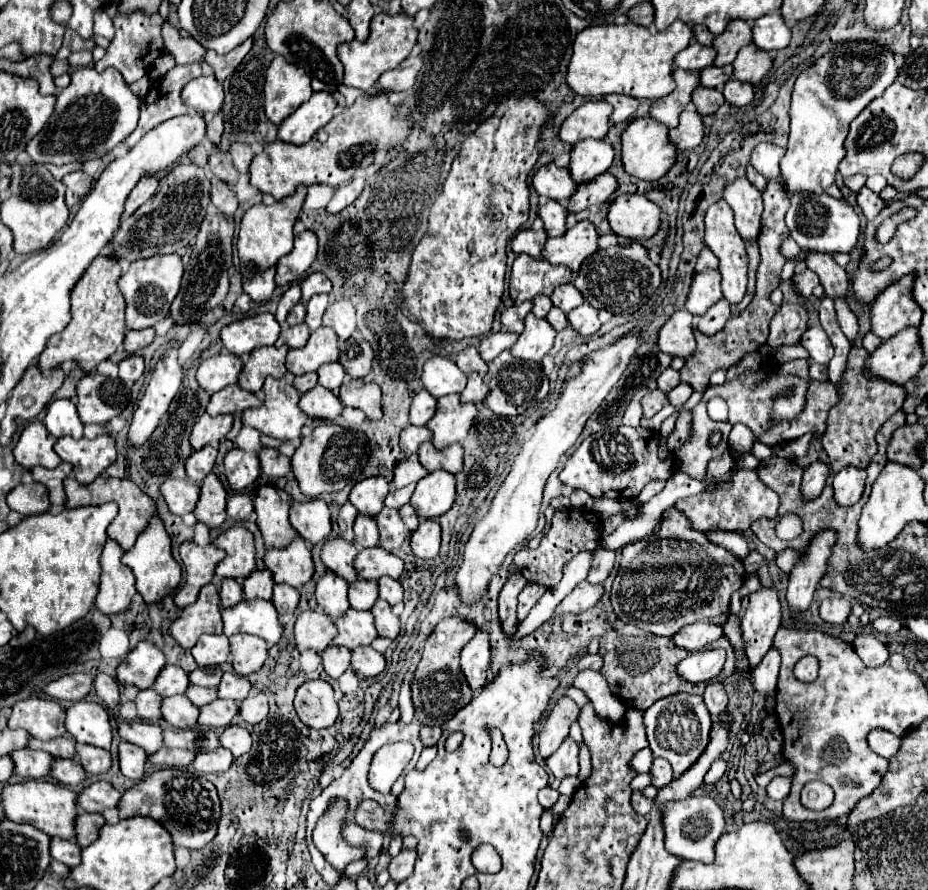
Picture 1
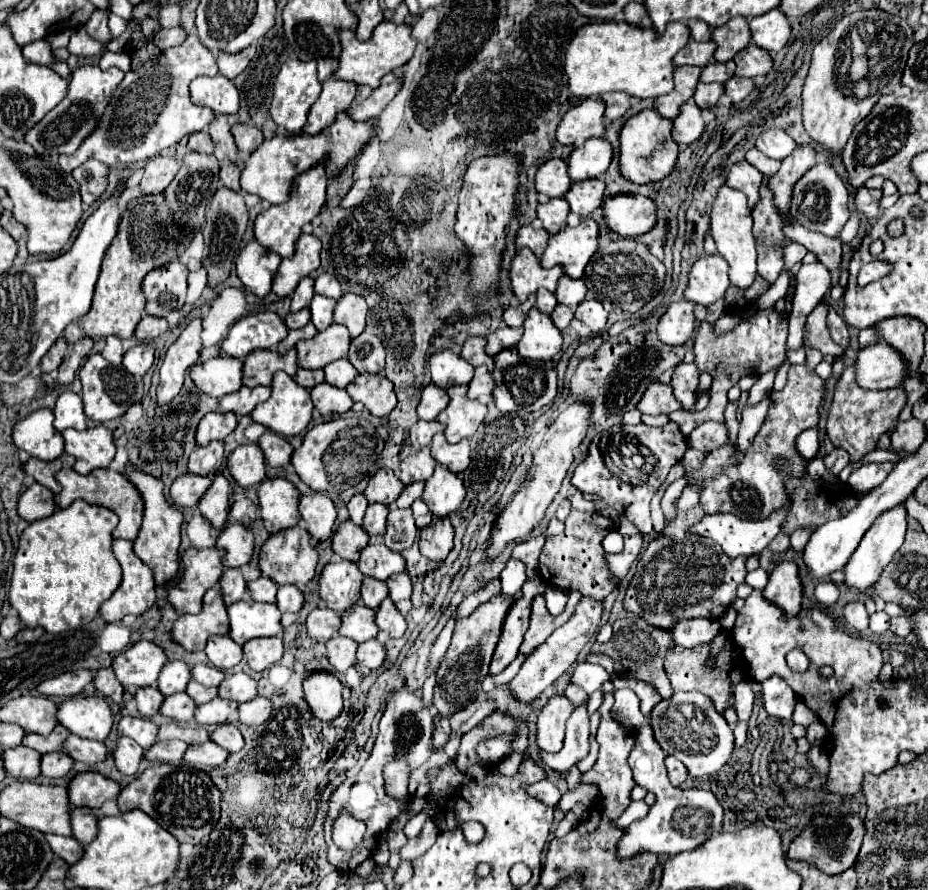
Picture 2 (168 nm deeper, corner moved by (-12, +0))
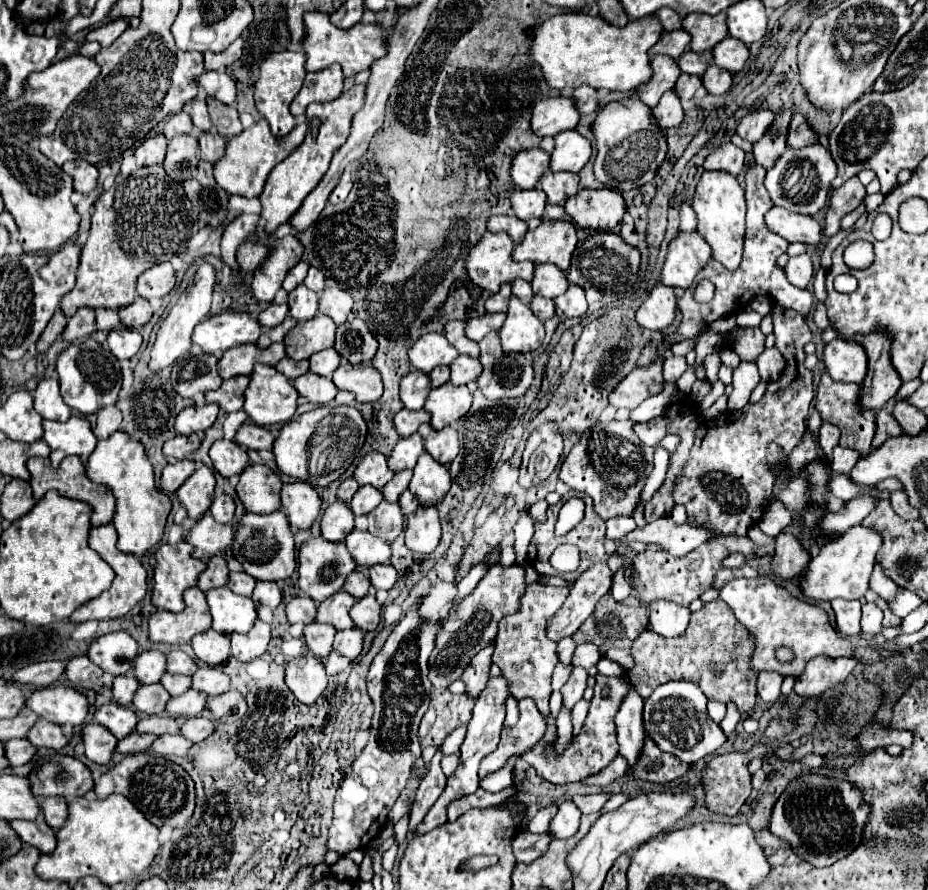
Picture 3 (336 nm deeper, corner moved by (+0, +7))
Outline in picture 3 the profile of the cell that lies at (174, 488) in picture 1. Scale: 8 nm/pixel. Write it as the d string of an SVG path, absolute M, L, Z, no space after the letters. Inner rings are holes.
M186 458L186 460L178 460L178 462L172 462L168 464L164 470L162 470L162 478L160 478L160 488L168 494L176 492L184 482L186 478L190 478L190 474L196 470L196 464Z

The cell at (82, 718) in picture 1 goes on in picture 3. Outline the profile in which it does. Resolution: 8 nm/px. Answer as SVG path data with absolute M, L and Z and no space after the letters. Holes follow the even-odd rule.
M58 684L34 690L26 698L26 708L54 724L82 726L88 714L88 700L78 690Z

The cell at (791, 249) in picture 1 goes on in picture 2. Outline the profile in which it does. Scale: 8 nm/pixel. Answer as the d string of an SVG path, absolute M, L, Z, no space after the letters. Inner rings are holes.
M768 179L762 183L762 201L754 207L754 237L758 253L758 275L768 283L774 283L778 273L784 268L784 248L793 241L784 237L782 217L772 205L772 195L768 189Z

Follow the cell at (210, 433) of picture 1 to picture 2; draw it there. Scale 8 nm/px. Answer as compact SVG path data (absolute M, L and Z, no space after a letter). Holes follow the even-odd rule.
M208 413L198 425L196 441L200 445L206 445L214 439L222 441L226 435L230 435L238 425L238 419L234 413Z

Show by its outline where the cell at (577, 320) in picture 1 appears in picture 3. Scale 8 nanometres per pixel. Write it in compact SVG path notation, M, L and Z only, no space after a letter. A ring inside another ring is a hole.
M568 286L568 290L554 298L556 308L568 316L568 318L580 318L586 314L586 298L584 298L584 290L580 286Z

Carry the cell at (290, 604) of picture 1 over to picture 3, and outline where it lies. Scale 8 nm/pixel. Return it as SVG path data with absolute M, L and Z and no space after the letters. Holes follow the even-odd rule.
M258 582L252 592L252 600L274 610L282 602L282 590L276 582Z

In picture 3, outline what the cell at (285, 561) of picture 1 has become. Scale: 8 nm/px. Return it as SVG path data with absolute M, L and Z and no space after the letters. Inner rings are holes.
M276 510L266 516L258 514L244 514L238 522L238 530L232 540L232 554L234 558L244 566L244 572L250 574L254 580L286 580L292 576L296 568L294 558L294 534L290 532L286 514L282 510ZM274 540L276 540L276 552L274 552Z

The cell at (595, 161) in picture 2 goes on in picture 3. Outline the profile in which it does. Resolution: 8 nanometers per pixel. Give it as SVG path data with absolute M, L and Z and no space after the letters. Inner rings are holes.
M576 130L560 132L554 140L556 140L556 146L550 156L550 170L552 172L580 172L592 154L590 142Z

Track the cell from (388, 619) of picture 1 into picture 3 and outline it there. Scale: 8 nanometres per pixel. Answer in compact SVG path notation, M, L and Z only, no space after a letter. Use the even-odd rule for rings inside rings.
M374 592L364 596L354 604L350 610L350 618L354 620L354 626L360 630L376 630L380 624L380 604L374 598Z

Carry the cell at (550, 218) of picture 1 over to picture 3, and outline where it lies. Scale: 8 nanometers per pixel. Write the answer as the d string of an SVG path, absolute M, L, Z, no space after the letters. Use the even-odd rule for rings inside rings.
M540 188L532 190L516 190L510 198L512 210L520 220L530 220L530 218L540 218L546 206L546 194L540 192Z

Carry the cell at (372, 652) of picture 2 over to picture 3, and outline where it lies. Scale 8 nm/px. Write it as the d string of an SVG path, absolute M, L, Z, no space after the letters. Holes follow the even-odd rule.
M358 628L338 630L334 638L334 650L346 656L348 660L356 660L362 652L362 640L364 640L364 632Z

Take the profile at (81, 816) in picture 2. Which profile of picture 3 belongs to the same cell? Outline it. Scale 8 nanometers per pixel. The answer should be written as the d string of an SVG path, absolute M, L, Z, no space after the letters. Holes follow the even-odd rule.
M48 796L40 802L44 820L50 828L58 830L64 822L66 822L66 800L58 798L58 796Z

